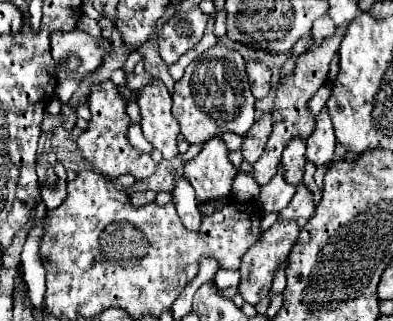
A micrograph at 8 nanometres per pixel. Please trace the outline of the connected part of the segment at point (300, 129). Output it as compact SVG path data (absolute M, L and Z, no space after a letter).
M341 23L335 33L327 39L323 39L319 45L313 45L309 47L303 55L297 57L295 61L295 69L291 71L291 75L283 77L279 81L279 87L277 87L277 95L275 95L275 103L273 103L273 111L271 111L271 117L273 117L273 131L271 131L271 137L267 141L267 147L261 155L261 159L253 165L253 175L255 175L255 181L259 187L263 187L265 183L271 181L271 177L277 173L277 165L281 163L281 153L283 149L287 147L287 143L291 139L309 139L311 133L315 131L315 123L317 123L317 117L309 111L309 101L311 97L317 93L317 89L327 81L327 73L329 73L329 63L335 55L335 51L339 49L339 43L343 41L343 35L347 31L349 23Z

